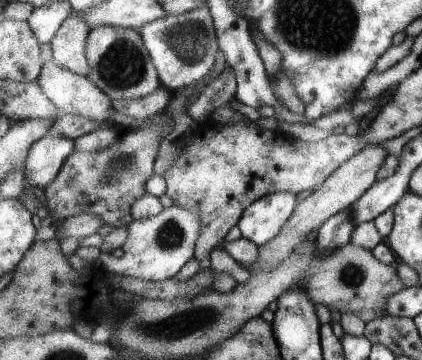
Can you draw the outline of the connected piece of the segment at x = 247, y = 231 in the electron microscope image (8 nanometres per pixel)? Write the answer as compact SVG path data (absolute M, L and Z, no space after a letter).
M273 193L261 197L258 201L248 206L242 214L242 233L261 246L275 238L283 226L291 218L297 196L291 193Z

